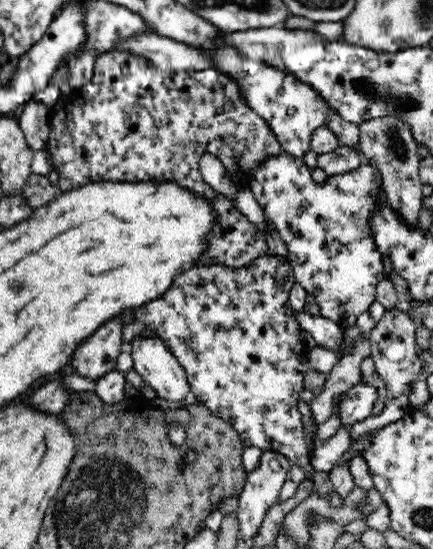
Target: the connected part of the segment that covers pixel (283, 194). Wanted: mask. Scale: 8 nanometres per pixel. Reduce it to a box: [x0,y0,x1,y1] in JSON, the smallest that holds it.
[248,150,385,329]

